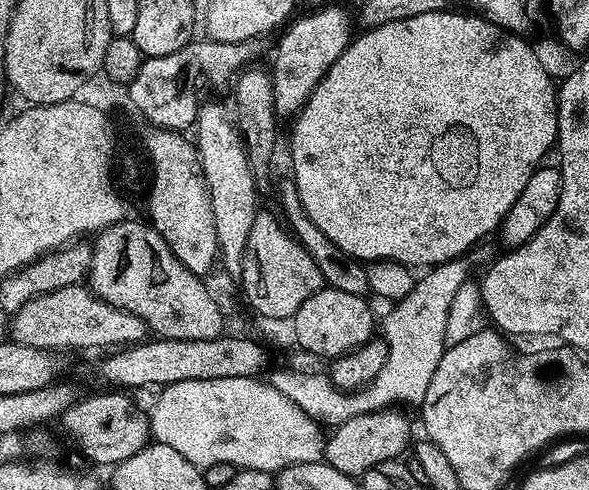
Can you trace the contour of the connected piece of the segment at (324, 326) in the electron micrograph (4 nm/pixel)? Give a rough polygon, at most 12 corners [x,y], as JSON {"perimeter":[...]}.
{"perimeter":[[329,287],[294,313],[301,348],[351,353],[376,333],[365,296]]}

